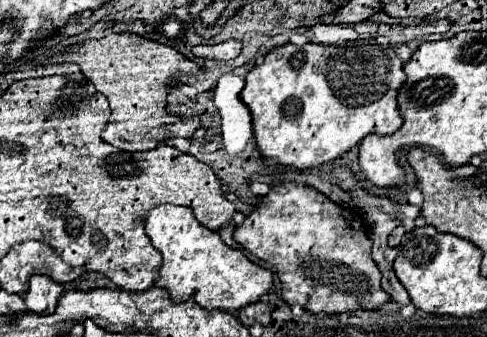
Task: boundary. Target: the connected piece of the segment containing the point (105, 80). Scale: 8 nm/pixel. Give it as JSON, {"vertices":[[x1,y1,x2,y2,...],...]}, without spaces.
{"vertices":[[113,33,103,39,87,39,53,55,51,61,73,61,81,67,87,81,103,93,111,105,111,119,101,137,121,151,147,151,159,143,183,137,193,139,199,133,199,117,179,117,167,111,167,93,171,81,181,75,197,75,203,67,187,59,169,45,161,45,137,33]]}

